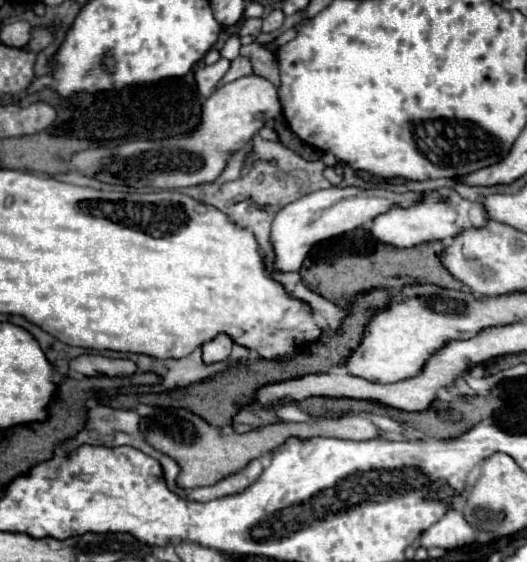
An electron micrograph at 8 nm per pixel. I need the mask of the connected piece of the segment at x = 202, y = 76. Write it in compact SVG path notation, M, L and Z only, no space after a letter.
M220 59L218 63L196 71L196 83L198 83L198 91L202 97L210 97L216 91L218 83L224 77L224 73L228 71L228 67L230 67L230 63Z

